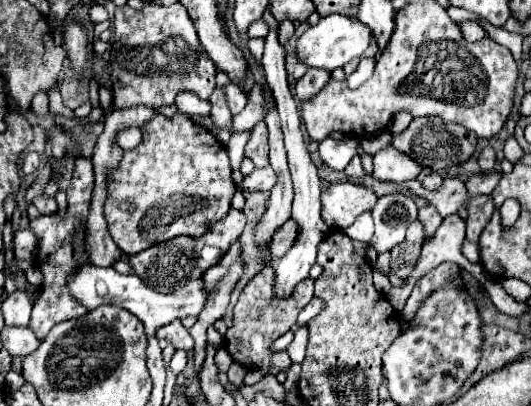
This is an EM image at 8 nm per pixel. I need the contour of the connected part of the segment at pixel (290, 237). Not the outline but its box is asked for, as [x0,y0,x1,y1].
[269,219,299,261]

